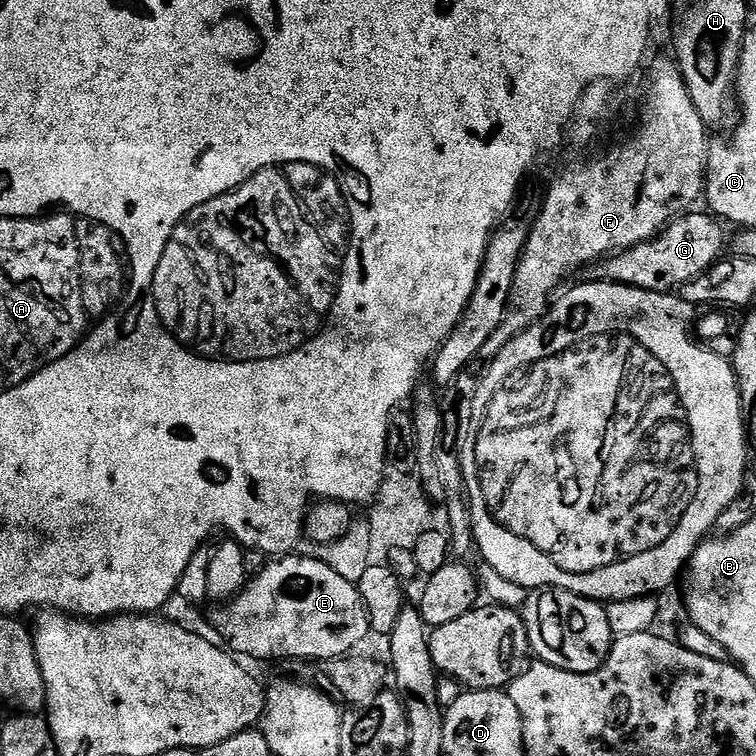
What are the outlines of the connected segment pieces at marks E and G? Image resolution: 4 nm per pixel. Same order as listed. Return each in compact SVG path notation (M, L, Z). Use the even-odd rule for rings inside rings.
M281 556L251 577L232 601L217 607L220 609L213 614L212 624L219 639L240 658L338 660L370 636L368 611L360 602L360 589L348 580L345 573L330 570L314 558Z
M689 211L673 220L652 240L642 242L638 246L630 246L623 252L617 252L589 264L586 269L587 279L625 284L651 292L675 293L683 289L684 285L701 276L725 255L721 221L713 218L707 211L696 211Z

